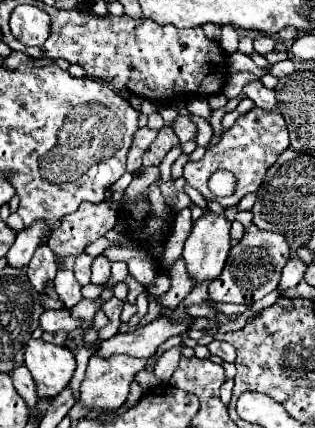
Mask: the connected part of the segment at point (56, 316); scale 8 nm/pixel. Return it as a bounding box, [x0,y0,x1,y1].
[40,308,86,332]

